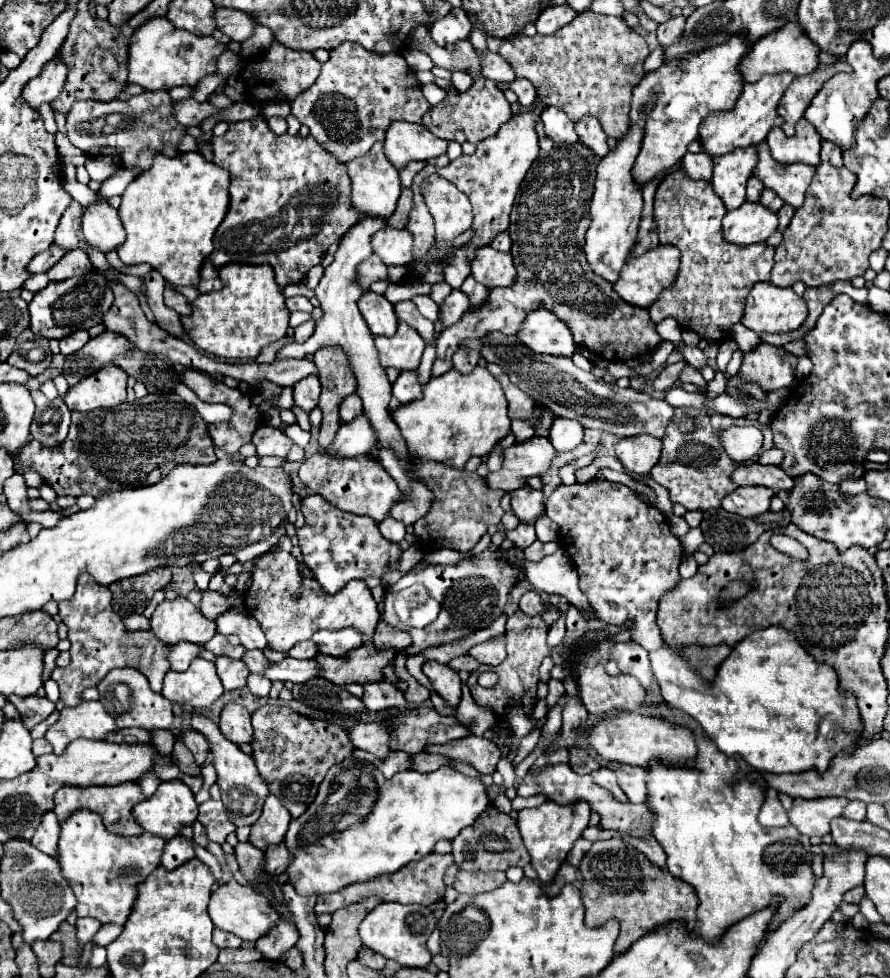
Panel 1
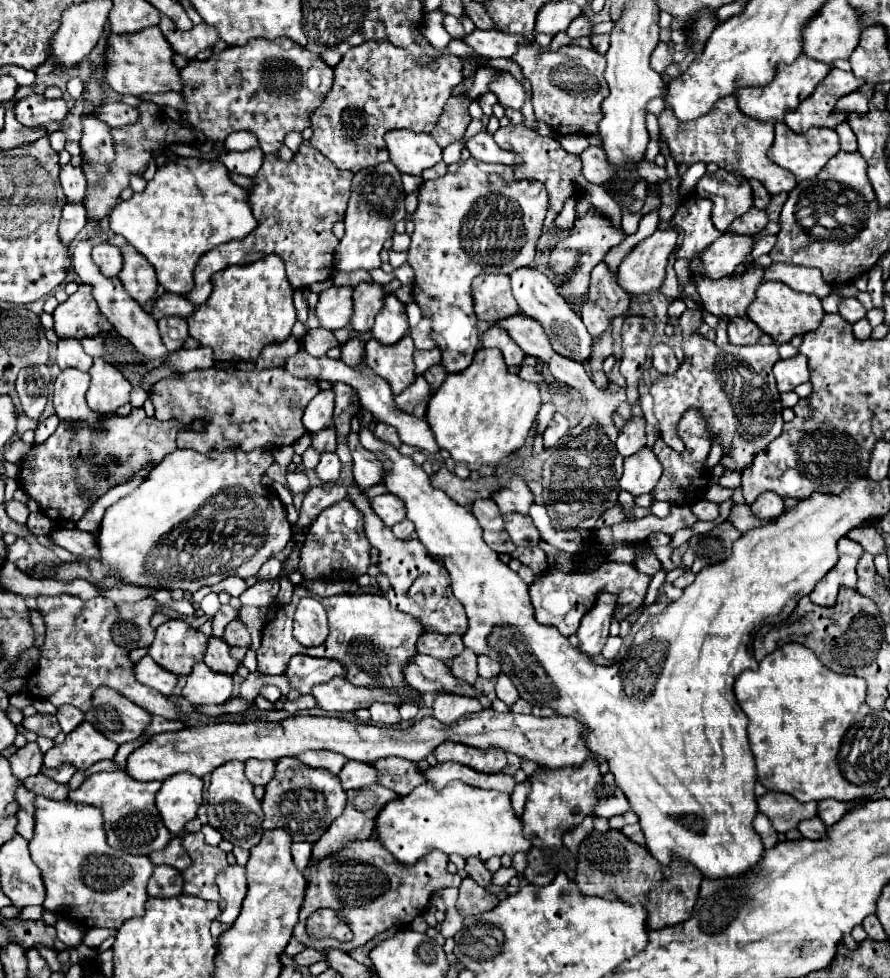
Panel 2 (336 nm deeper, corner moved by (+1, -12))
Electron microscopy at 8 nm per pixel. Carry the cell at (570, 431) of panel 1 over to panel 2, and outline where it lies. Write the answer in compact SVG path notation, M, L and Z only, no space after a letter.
M556 412L548 428L544 430L544 448L552 448L566 434L566 430L568 430L568 420L560 412Z

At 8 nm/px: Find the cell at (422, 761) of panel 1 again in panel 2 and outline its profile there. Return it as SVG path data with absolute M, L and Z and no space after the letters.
M380 758L380 760L374 760L370 766L376 766L378 770L378 784L398 792L400 796L408 796L416 786L424 782L422 772L410 760Z

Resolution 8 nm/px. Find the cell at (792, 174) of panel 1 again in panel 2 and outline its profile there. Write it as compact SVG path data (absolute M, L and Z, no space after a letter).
M730 94L716 102L716 106L704 116L696 118L696 122L678 122L670 108L664 108L658 116L660 134L668 142L670 154L678 164L694 164L694 162L716 162L720 168L728 172L736 172L744 178L760 180L770 194L790 192L796 186L792 172L774 164L766 152L774 142L774 122L756 122L740 114L736 106L736 96Z

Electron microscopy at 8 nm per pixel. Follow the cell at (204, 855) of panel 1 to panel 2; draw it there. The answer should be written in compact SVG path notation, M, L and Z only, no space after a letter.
M36 796L34 800L34 838L30 840L30 856L42 872L46 886L44 906L62 916L76 918L74 922L82 928L120 928L126 920L144 916L144 904L148 900L146 882L152 876L154 864L148 856L132 856L106 844L106 834L102 830L102 814L96 806L78 804L72 800L50 800Z

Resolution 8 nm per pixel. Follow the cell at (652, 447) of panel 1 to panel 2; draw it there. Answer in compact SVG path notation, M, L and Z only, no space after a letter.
M646 446L644 450L632 454L632 458L624 458L624 474L620 478L620 488L630 492L634 498L640 494L648 494L654 490L660 474L662 466L656 454Z

